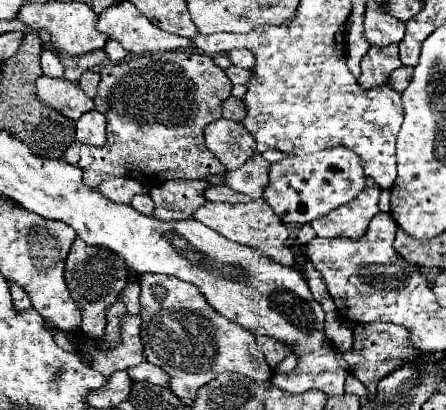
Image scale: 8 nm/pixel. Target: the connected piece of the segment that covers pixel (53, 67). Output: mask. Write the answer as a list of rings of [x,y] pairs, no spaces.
[[[45,49],[41,53],[41,69],[45,75],[51,75],[51,77],[63,77],[63,65],[59,61],[59,57],[51,51],[51,49]]]

